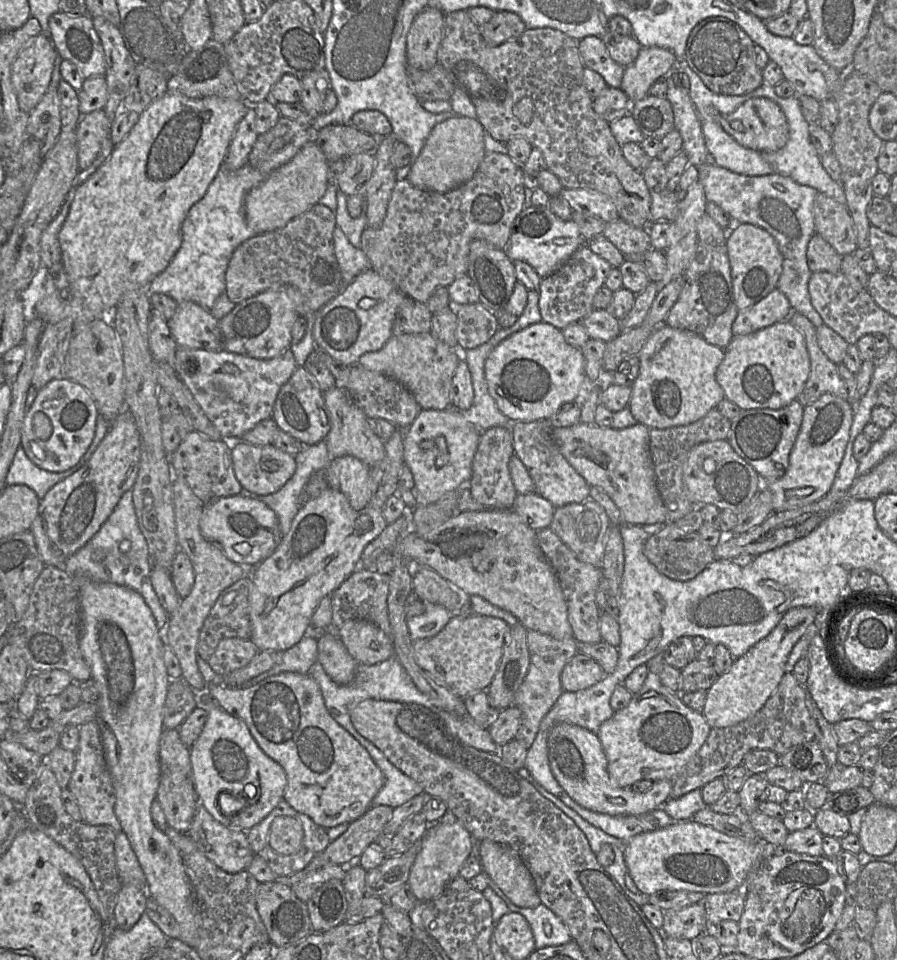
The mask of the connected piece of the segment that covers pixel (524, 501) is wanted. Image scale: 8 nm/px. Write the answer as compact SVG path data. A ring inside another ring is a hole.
M537 492L518 494L512 509L517 512L531 528L536 531L549 528L556 507Z

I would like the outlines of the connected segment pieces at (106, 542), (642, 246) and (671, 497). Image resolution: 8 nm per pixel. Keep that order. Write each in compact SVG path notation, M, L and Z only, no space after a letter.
M132 489L127 490L99 531L62 566L66 573L77 578L87 577L128 587L144 598L151 609L158 629L164 633L170 615L161 605L151 582L152 566L147 541L138 525Z
M621 218L607 222L603 235L626 257L653 248L647 228L635 227Z
M717 407L703 418L688 425L669 428L650 428L650 452L656 473L657 487L667 508L668 521L676 522L695 507L684 484L683 474L691 449L705 441L728 440L731 421L723 416Z

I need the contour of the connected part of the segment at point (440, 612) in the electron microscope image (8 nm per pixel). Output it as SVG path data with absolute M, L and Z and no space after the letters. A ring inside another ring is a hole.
M427 603L426 610L419 616L407 619L407 627L411 640L431 638L437 635L451 620L454 613L441 605Z

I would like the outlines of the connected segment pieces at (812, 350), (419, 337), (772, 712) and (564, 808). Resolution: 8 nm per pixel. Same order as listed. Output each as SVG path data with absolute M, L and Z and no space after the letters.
M792 311L788 320L804 335L810 357L810 373L797 399L801 405L808 406L821 395L831 393L844 400L848 391L837 369L818 345L816 326L803 314Z
M431 332L392 335L377 351L363 354L358 363L371 371L396 379L414 396L422 409L444 410L451 406L452 379L459 350L436 339Z
M786 672L777 689L753 717L734 726L711 728L701 748L673 780L670 798L678 798L694 789L701 789L716 778L725 778L734 768L743 763L745 754L753 749L768 749L781 756L795 745L812 741L816 741L815 721L810 716L806 706L806 689L798 683L792 673Z
M523 766L519 771L519 774L531 783L544 797L551 801L557 808L559 808L563 813L565 813L569 818L571 818L575 824L583 831L586 835L591 849L595 854L598 854L602 845L610 844L612 847L624 847L625 842L610 836L603 832L601 829L593 826L585 819L583 819L577 812L569 808L565 803L563 803L557 796L553 795L547 791L529 772L529 770Z

